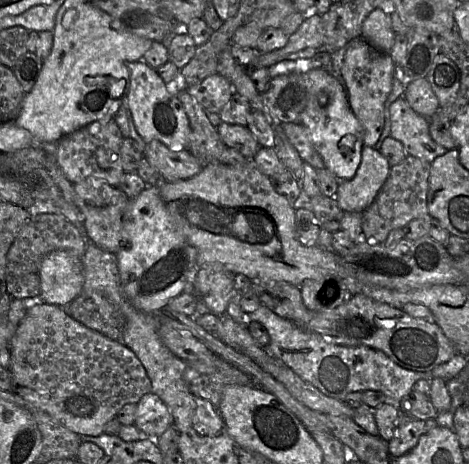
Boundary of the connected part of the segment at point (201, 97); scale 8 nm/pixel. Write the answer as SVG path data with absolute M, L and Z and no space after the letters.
M218 73L206 77L199 83L184 87L206 111L217 114L235 93L233 84Z

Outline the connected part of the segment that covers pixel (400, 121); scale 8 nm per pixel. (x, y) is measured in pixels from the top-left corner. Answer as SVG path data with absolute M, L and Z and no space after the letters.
M403 96L390 105L389 114L390 136L402 143L407 155L432 163L448 151L431 138L428 118L417 114Z

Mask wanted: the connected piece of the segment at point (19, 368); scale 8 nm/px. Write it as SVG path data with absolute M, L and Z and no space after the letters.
M39 300L29 302L8 350L13 391L78 435L98 436L104 433L105 424L115 419L124 405L137 404L145 394L151 393L151 381L132 350L121 341L111 340L85 327L70 317L64 308L54 304Z

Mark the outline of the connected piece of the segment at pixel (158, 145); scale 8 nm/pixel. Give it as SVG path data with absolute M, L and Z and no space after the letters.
M159 140L146 143L144 157L158 171L160 180L178 181L191 178L202 168L201 163L187 149L171 149Z

